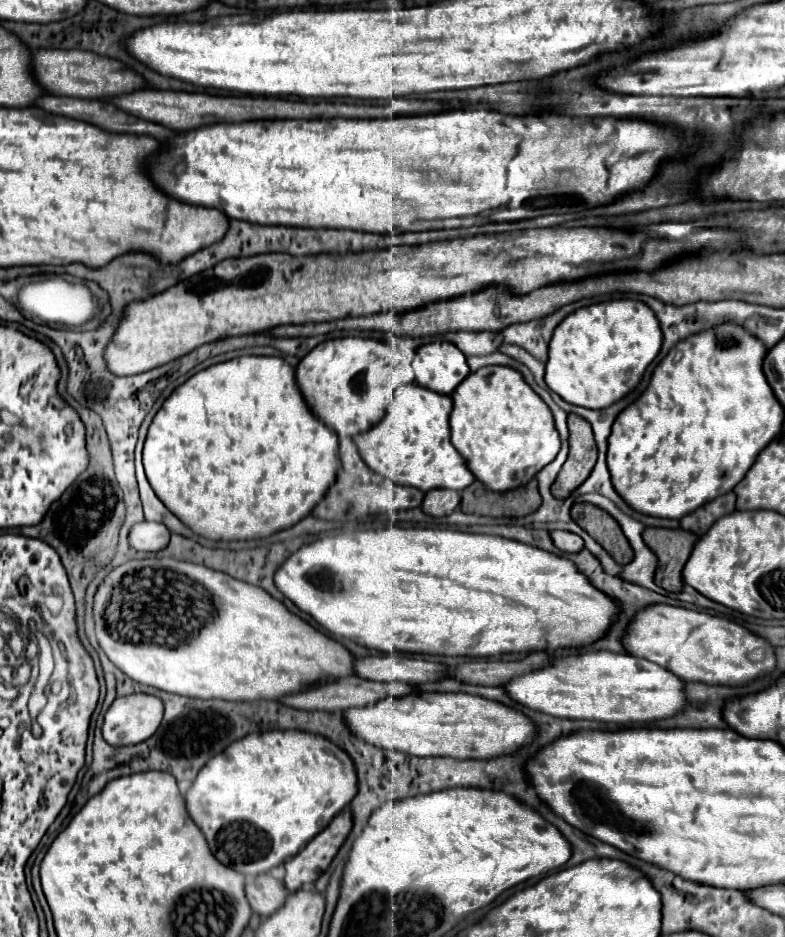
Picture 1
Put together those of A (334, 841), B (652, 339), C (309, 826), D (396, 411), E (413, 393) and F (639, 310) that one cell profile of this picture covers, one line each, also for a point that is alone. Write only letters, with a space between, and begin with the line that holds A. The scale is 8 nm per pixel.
A
B F
C
D E

